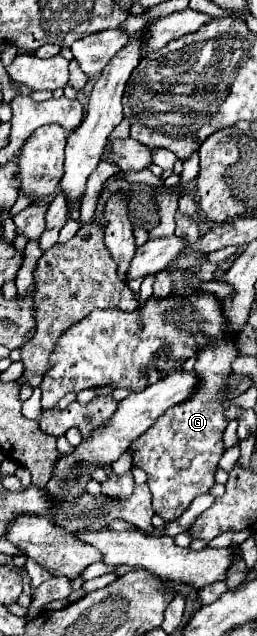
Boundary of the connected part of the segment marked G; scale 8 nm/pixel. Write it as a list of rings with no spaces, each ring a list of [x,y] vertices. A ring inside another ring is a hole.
[[[232,342],[208,344],[196,358],[194,372],[196,376],[200,376],[196,392],[192,392],[192,396],[184,404],[178,404],[176,408],[164,412],[164,416],[160,416],[144,434],[132,440],[128,448],[134,466],[142,468],[148,476],[148,488],[154,498],[154,512],[166,522],[180,518],[196,496],[208,494],[216,484],[214,474],[218,470],[222,454],[226,452],[222,436],[228,420],[224,412],[230,408],[232,400],[228,380],[232,378],[232,360],[236,356],[238,354]]]

